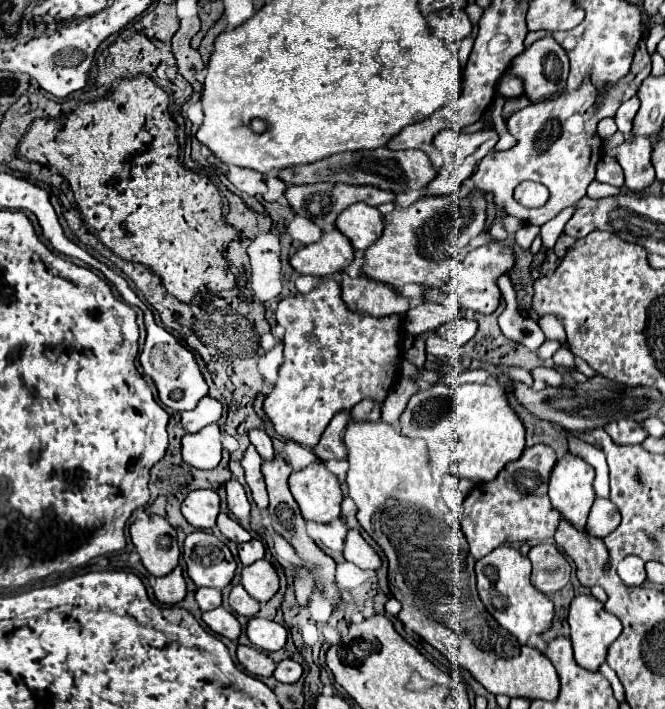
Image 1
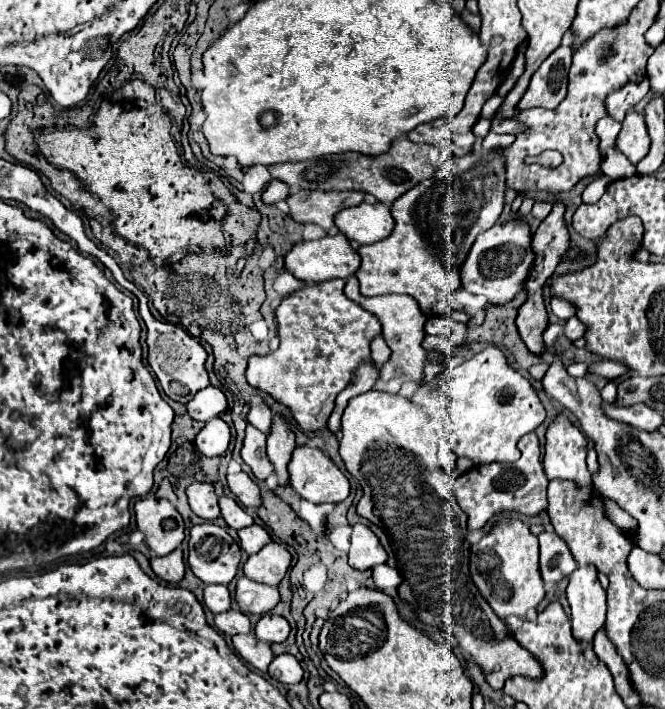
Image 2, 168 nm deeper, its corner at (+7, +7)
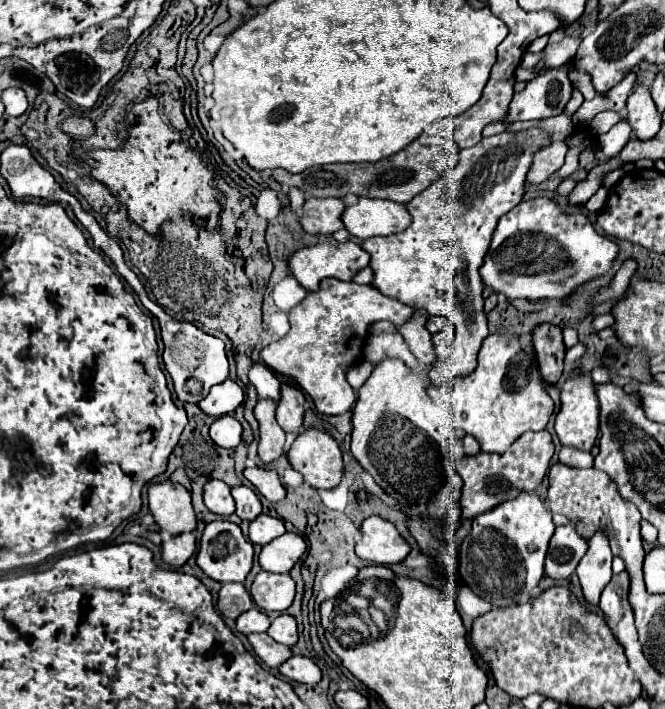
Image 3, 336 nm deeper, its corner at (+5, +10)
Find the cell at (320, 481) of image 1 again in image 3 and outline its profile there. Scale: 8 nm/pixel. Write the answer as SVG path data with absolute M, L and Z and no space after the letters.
M315 428L303 430L295 438L287 460L315 490L337 488L345 472L339 444L327 432Z

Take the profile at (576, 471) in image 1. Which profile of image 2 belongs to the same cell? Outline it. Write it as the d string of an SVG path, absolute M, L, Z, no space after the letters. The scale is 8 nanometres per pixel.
M559 415L545 433L545 473L547 479L569 479L579 485L591 483L591 473L585 465L587 437L565 415Z

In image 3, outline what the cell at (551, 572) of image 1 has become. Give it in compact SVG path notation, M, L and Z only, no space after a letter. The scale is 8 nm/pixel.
M557 526L549 542L545 574L553 580L569 578L575 572L579 560L585 556L585 552L587 542L579 538L579 534L575 534L573 526Z

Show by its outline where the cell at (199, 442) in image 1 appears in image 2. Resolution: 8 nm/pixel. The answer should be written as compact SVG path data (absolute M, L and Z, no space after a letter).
M215 417L199 431L199 435L195 439L195 447L205 457L215 457L215 455L223 455L227 451L229 441L231 441L229 425L221 417Z

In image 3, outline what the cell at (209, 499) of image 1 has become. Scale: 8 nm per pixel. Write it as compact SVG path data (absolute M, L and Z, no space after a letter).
M209 480L203 486L203 502L213 514L219 514L219 516L229 516L235 512L231 488L227 484L223 484L221 480Z

